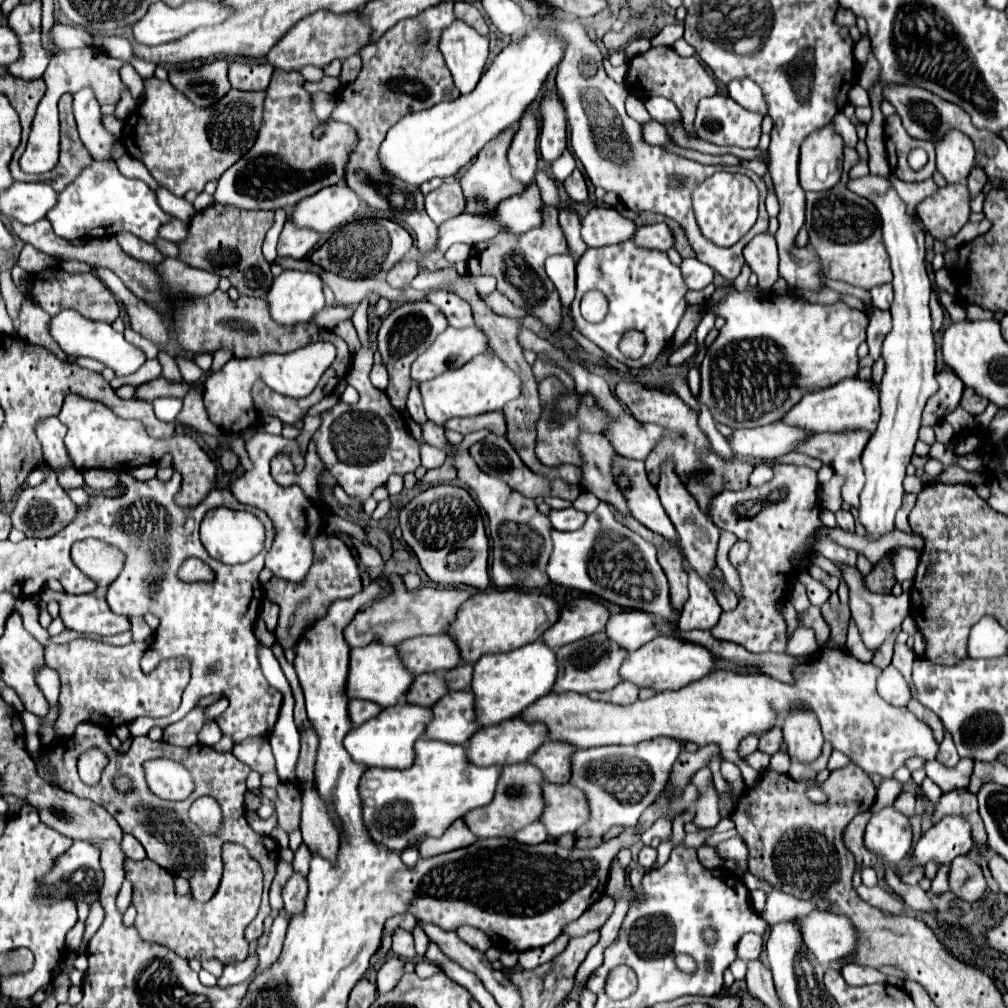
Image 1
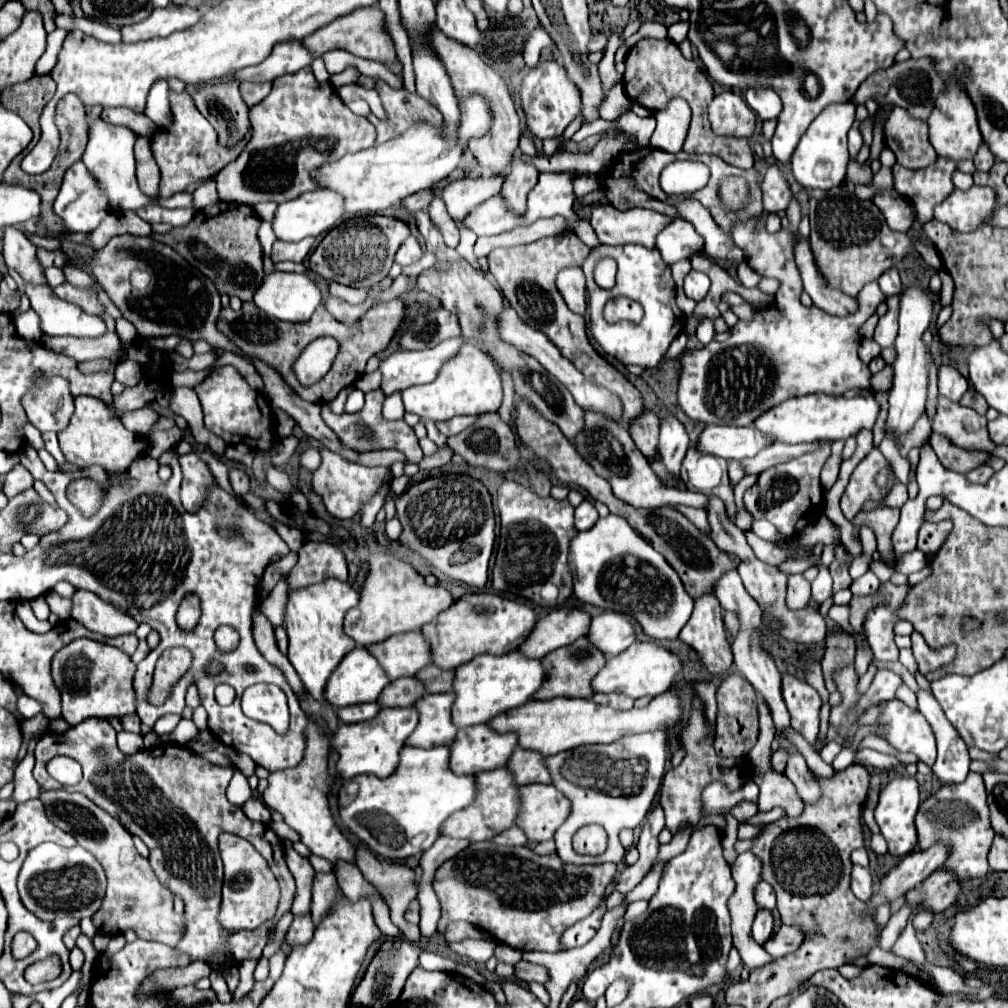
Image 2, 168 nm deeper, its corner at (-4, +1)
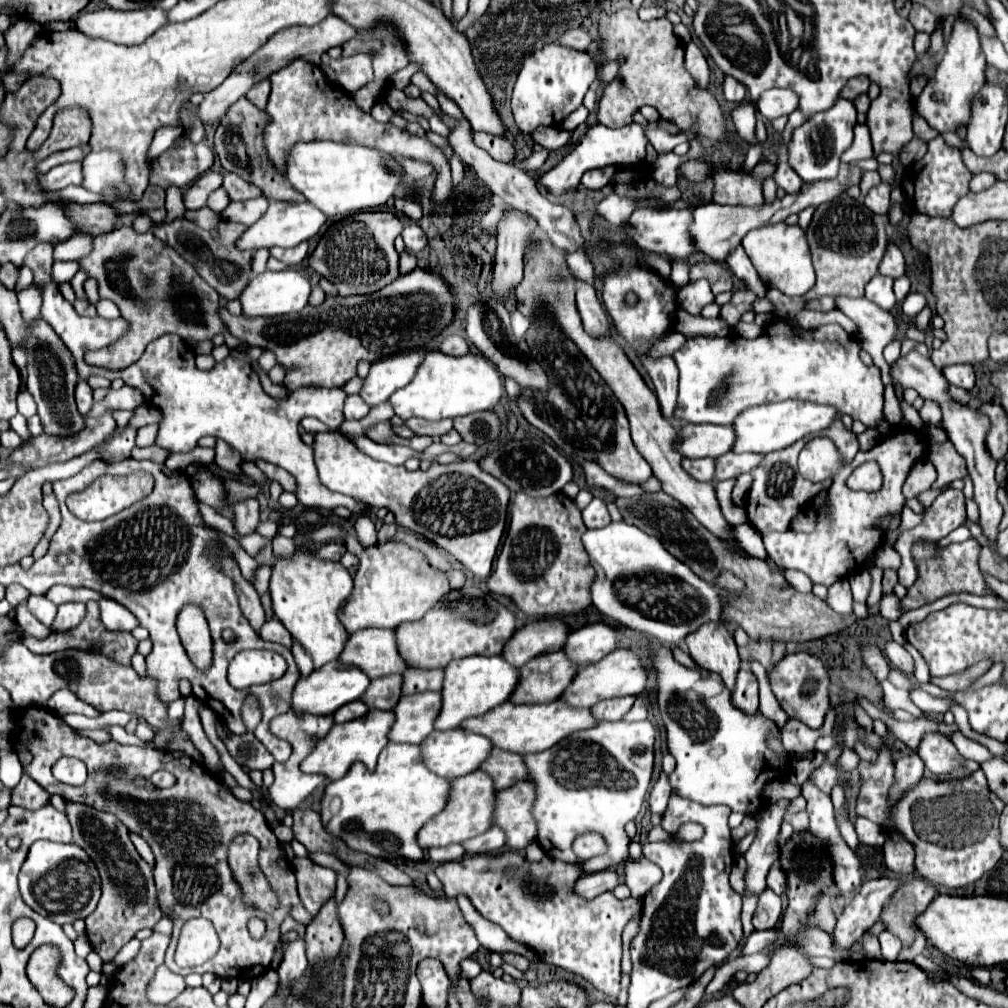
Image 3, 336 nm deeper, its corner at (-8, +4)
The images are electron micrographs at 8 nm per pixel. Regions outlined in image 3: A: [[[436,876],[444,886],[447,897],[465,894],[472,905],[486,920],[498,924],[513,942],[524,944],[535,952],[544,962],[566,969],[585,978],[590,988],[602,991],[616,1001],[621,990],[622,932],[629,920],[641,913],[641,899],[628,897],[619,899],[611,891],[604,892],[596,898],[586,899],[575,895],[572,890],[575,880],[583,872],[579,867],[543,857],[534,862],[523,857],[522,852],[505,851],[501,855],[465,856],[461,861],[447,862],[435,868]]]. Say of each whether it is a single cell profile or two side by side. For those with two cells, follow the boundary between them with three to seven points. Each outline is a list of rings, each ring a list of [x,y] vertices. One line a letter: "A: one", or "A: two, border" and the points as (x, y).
A: one

